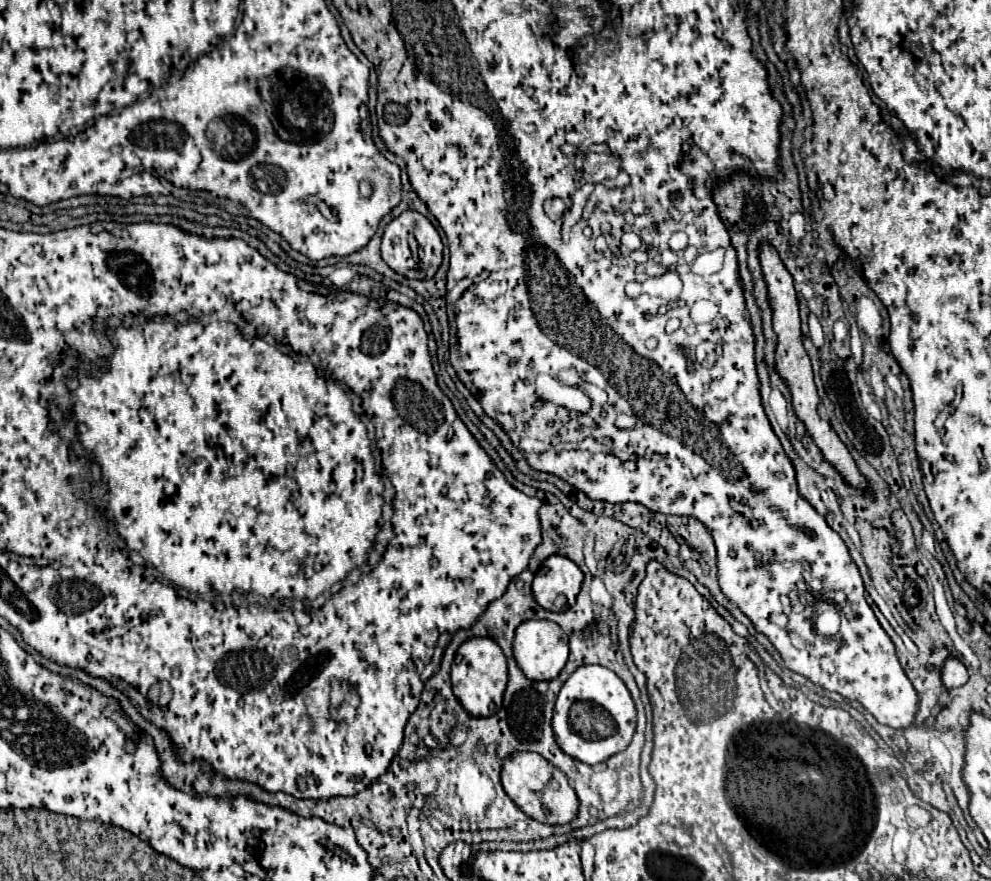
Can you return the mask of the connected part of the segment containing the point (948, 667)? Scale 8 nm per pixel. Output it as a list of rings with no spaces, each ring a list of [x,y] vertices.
[[[947,657],[943,661],[943,669],[941,669],[941,683],[945,689],[955,689],[961,687],[969,681],[969,673],[965,669],[965,665],[955,659],[955,657]]]

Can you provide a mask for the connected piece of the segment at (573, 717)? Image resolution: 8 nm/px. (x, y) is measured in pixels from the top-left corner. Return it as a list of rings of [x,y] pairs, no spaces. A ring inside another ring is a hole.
[[[583,665],[561,687],[553,709],[553,733],[557,745],[573,759],[597,765],[625,751],[635,733],[635,705],[625,683],[601,665]]]

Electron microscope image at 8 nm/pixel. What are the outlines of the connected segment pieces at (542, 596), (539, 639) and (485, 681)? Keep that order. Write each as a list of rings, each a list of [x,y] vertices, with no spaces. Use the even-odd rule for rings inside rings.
[[[551,555],[543,561],[533,579],[535,601],[553,613],[567,611],[581,589],[583,571],[563,555]]]
[[[547,619],[523,621],[515,631],[513,653],[515,653],[517,665],[521,667],[521,671],[525,673],[527,679],[531,679],[531,681],[551,681],[561,673],[561,669],[567,663],[567,657],[569,657],[567,635],[561,631],[561,627],[557,623],[547,621]]]
[[[471,637],[461,643],[451,665],[451,685],[461,705],[475,717],[489,717],[501,707],[507,685],[507,659],[491,637]]]

